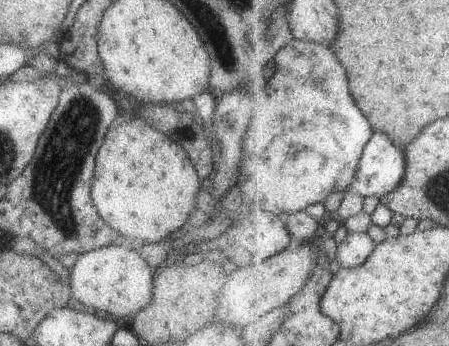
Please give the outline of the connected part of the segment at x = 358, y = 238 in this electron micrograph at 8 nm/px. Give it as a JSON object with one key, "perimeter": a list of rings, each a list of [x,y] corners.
{"perimeter":[[[347,233],[343,241],[337,246],[336,259],[341,267],[362,266],[374,249],[376,242],[367,233]]]}

